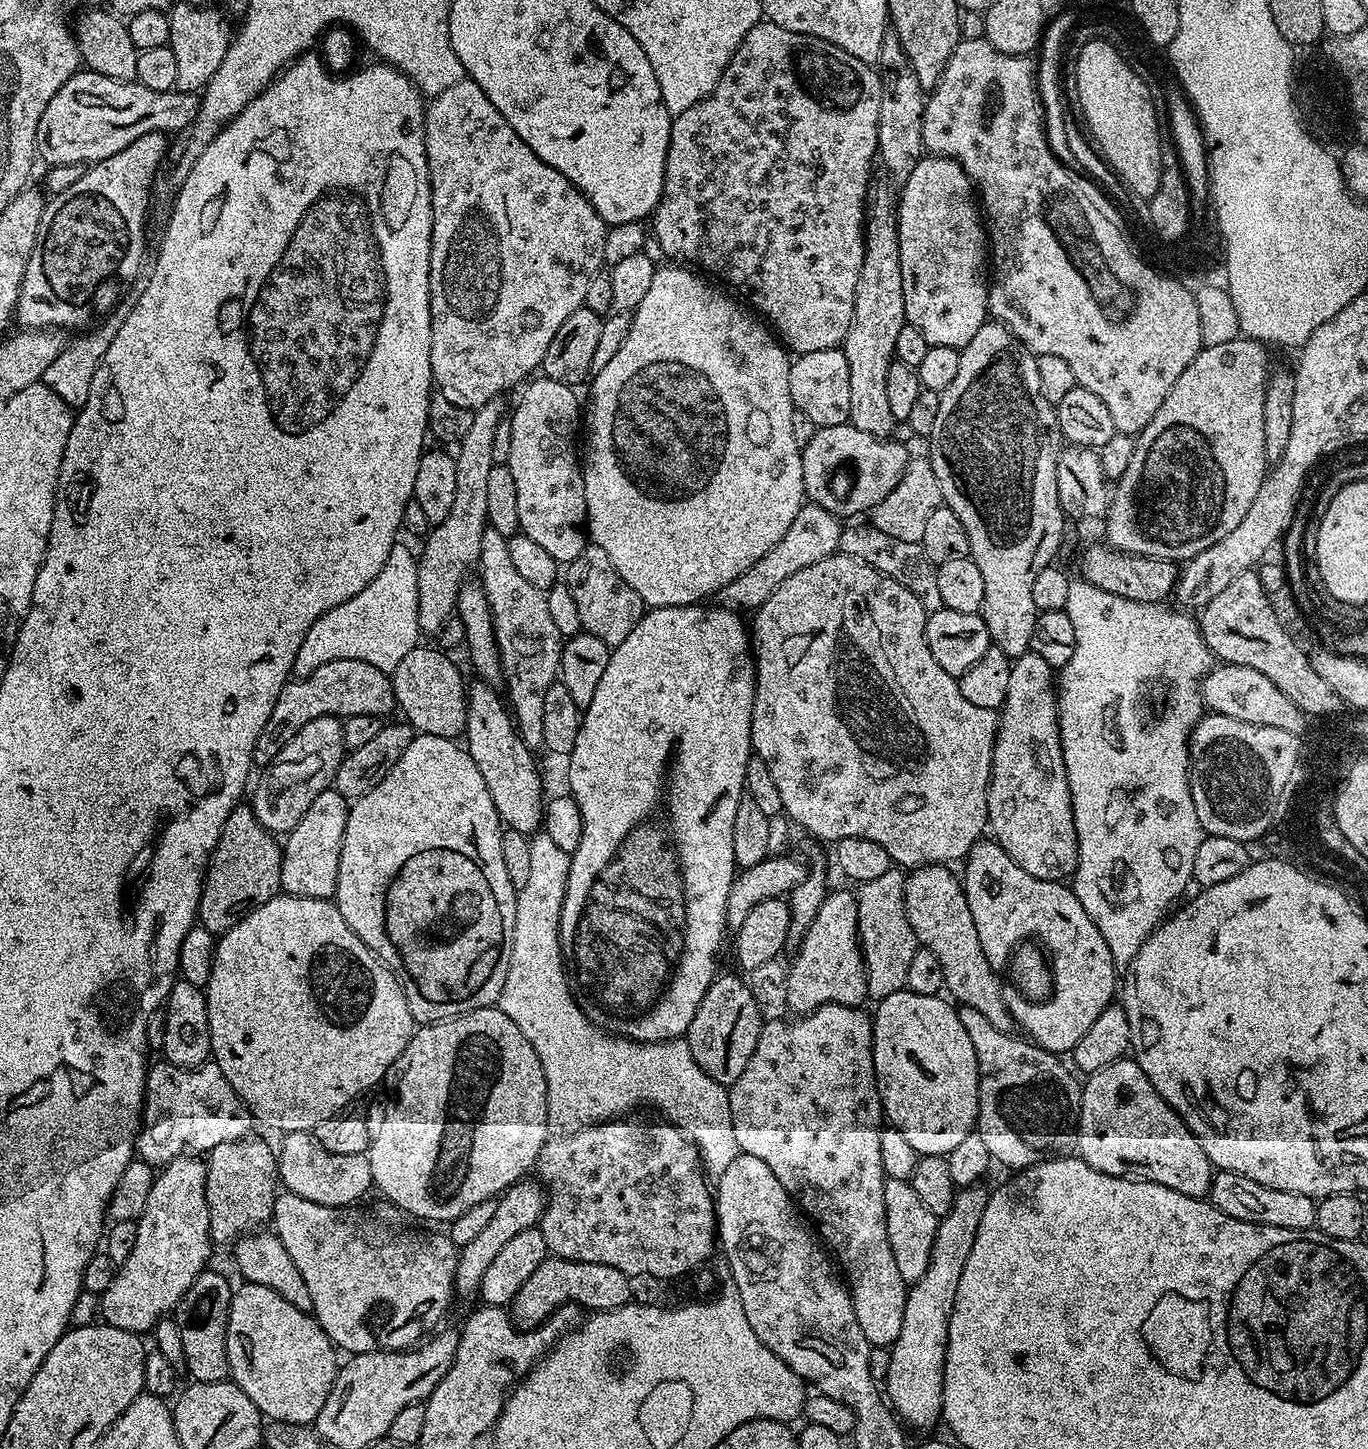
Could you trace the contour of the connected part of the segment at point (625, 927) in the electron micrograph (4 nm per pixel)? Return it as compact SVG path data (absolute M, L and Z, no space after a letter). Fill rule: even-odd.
M703 603L683 604L682 606L666 606L665 608L653 608L645 611L644 616L634 626L634 630L630 630L630 634L626 634L623 642L611 649L610 662L606 662L606 670L602 673L602 679L598 682L598 690L594 690L594 698L591 700L590 706L583 709L577 742L575 742L572 753L566 760L566 763L568 763L567 791L578 802L578 810L582 814L582 838L575 850L570 853L572 861L568 871L566 894L560 911L560 950L566 965L566 971L570 977L570 983L574 989L576 1002L580 1005L580 1009L588 1015L588 1019L601 1026L606 1025L607 1031L615 1035L630 1040L638 1040L641 1044L658 1044L661 1040L674 1040L687 1033L690 1022L694 1018L694 1010L698 1010L706 990L718 975L716 955L719 954L720 947L724 944L724 932L726 933L728 928L726 898L730 896L730 886L736 879L738 871L734 858L734 814L738 812L740 797L745 795L746 762L754 755L752 750L752 707L754 706L754 690L756 689L756 661L752 658L749 629L746 627L745 621L744 624L740 621L741 613L723 606L704 607L708 606Z

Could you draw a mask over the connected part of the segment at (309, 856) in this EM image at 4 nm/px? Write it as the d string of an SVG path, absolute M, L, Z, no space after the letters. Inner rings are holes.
M329 786L302 814L302 822L287 833L282 844L282 878L280 887L289 896L309 896L326 900L335 897L338 886L338 862L342 858L342 838L346 834L349 801Z

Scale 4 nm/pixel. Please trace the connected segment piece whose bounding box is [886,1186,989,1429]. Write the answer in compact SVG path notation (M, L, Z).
M984 1186L959 1189L950 1210L939 1217L934 1250L930 1250L930 1266L926 1268L926 1274L922 1274L922 1278L909 1287L902 1331L890 1346L892 1357L886 1381L886 1400L909 1429L932 1428L942 1420L948 1319L954 1310L954 1298L958 1294L962 1270L966 1270L966 1258L970 1258L970 1250L974 1250L972 1239L978 1234L982 1210L986 1210L989 1189L980 1187Z

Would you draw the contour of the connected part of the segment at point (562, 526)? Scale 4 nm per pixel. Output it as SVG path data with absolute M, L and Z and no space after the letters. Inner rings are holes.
M541 375L539 377L540 380L536 380L537 378L532 378L527 381L523 385L522 391L524 393L521 394L520 396L520 401L517 402L516 404L516 409L513 410L511 409L510 412L510 434L512 437L510 438L510 458L508 459L508 469L510 470L510 474L514 474L514 487L516 488L516 491L518 493L518 522L520 523L520 532L526 537L526 538L531 538L532 541L538 542L538 546L544 547L548 553L550 553L550 558L554 558L556 560L556 563L561 565L561 566L567 566L571 564L572 560L574 558L578 558L578 554L582 554L582 550L585 548L588 543L590 543L590 537L586 531L588 527L588 507L586 506L586 490L584 489L584 469L582 467L582 460L581 457L578 455L578 448L576 452L576 436L575 432L579 430L581 431L582 428L582 420L580 424L580 400L578 397L576 397L576 392L577 389L573 387L571 384L563 384L562 382L554 382L551 378L549 378L546 375Z

